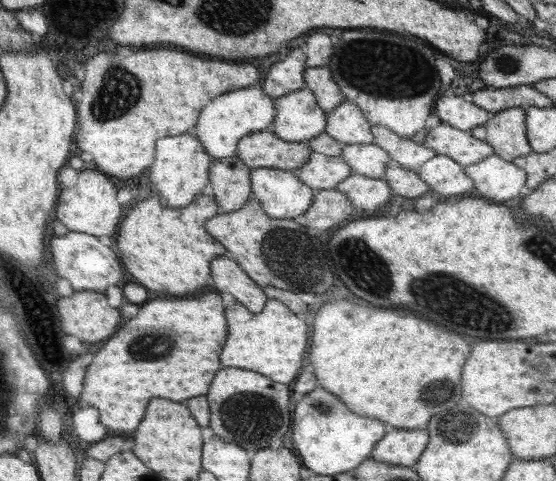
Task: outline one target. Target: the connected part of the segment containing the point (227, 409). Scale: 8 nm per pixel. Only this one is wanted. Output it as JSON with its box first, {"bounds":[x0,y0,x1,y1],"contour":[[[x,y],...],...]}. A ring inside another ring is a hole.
{"bounds":[207,368,290,450],"contour":[[[224,368],[216,380],[212,380],[212,392],[207,392],[210,408],[212,438],[218,437],[228,444],[260,450],[268,448],[270,438],[278,438],[290,430],[290,388],[263,373],[252,369]]]}

